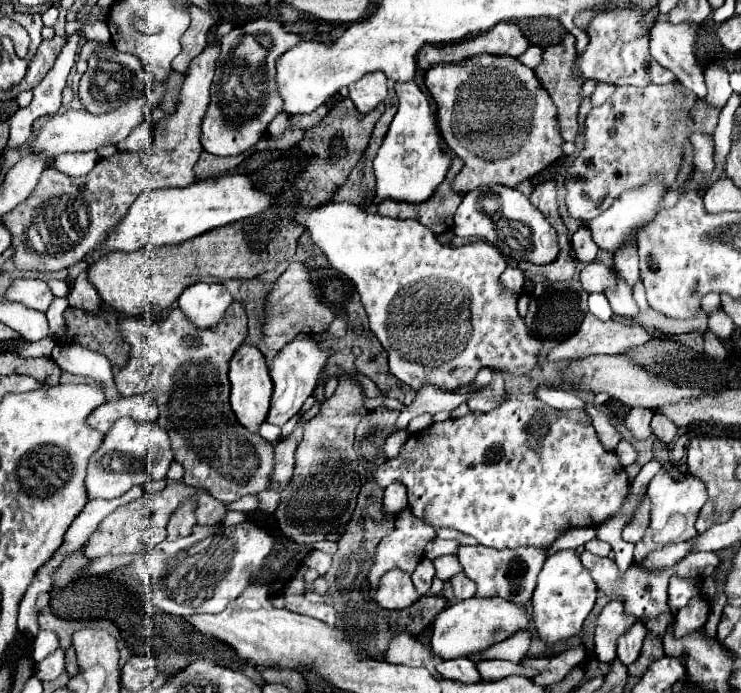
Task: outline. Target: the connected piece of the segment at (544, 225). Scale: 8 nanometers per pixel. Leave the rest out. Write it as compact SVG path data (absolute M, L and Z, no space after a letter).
M491 186L467 192L455 212L453 232L463 238L483 238L497 246L505 258L515 262L529 260L533 264L549 264L557 258L557 234L553 232L551 224L545 220L545 216L541 216L541 212L537 212L537 208L533 208L529 198L515 188Z

